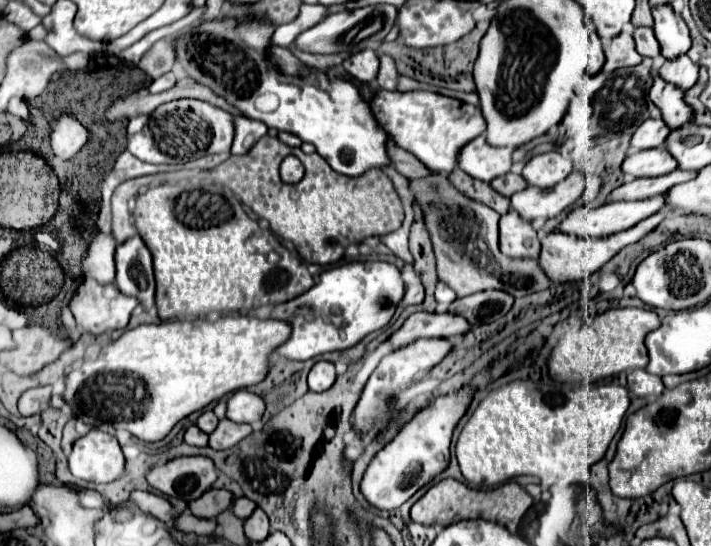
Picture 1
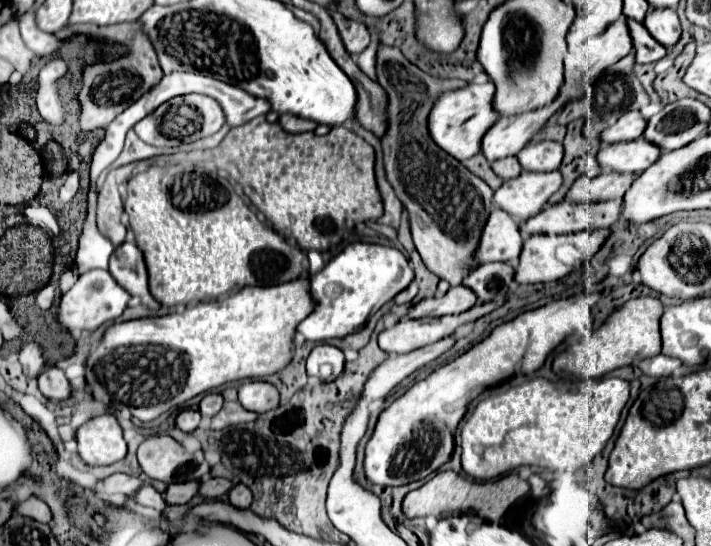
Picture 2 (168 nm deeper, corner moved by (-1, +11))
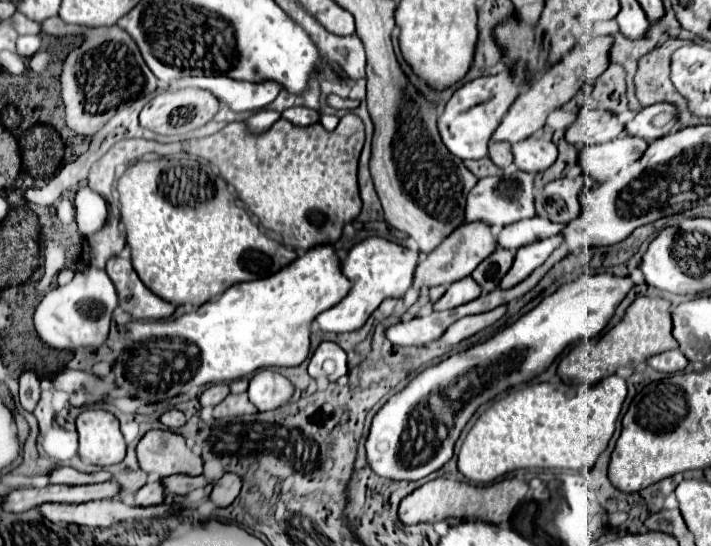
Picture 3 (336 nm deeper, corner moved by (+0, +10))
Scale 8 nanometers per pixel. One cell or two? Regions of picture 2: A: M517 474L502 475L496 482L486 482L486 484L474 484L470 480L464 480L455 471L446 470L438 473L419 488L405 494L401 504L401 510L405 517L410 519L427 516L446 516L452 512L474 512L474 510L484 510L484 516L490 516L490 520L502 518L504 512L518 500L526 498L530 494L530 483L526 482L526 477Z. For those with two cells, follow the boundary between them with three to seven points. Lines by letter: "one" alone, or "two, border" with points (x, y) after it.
A: one

